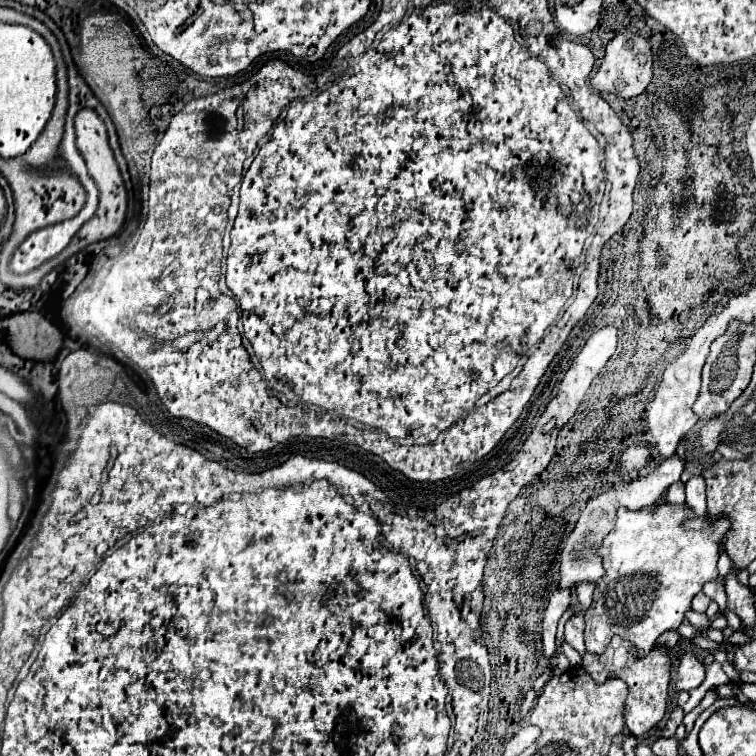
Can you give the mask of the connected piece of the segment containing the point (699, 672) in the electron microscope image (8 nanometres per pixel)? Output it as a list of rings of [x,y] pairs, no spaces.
[[[684,652],[680,656],[680,666],[676,672],[676,688],[688,692],[700,686],[702,680],[704,680],[704,664],[692,652]]]

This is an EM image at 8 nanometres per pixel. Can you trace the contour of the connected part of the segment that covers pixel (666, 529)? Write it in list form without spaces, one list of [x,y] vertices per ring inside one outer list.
[[[660,504],[644,510],[618,510],[618,520],[614,530],[602,540],[598,556],[604,564],[604,576],[596,582],[594,602],[586,610],[586,650],[592,654],[604,654],[612,636],[620,636],[630,640],[638,652],[638,658],[646,656],[654,642],[668,630],[676,630],[684,620],[684,614],[690,610],[692,598],[702,590],[702,586],[718,576],[718,556],[722,548],[722,534],[728,532],[728,520],[718,518],[716,522],[706,522],[706,526],[698,532],[688,532],[682,528],[686,518],[694,518],[694,514],[686,508],[686,504]]]

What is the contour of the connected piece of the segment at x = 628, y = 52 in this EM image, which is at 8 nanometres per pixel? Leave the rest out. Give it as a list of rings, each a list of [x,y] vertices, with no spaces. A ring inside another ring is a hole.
[[[624,32],[616,34],[608,46],[606,46],[606,56],[600,66],[600,70],[592,78],[592,86],[598,92],[610,92],[610,94],[620,94],[622,98],[634,98],[646,90],[646,86],[652,80],[652,46],[650,42],[634,32]]]

